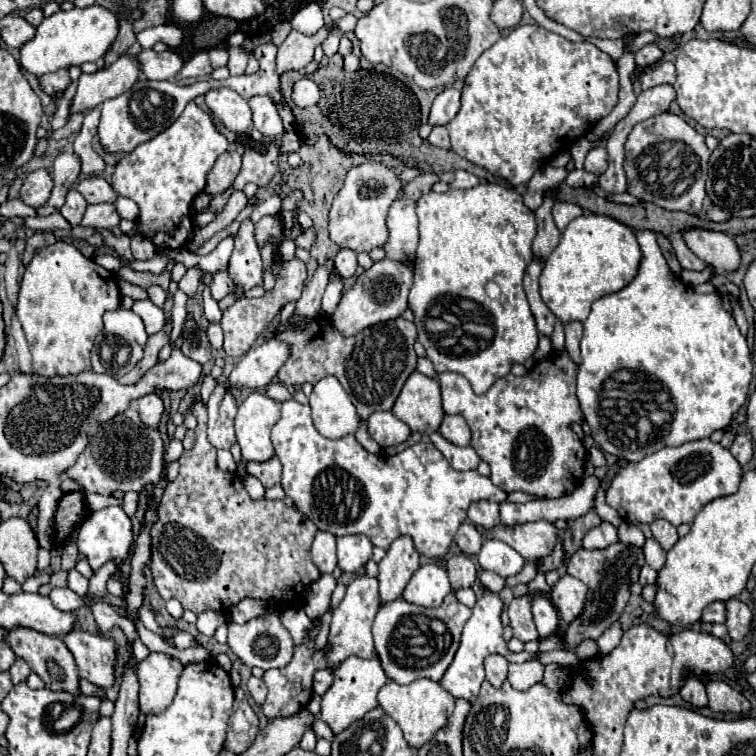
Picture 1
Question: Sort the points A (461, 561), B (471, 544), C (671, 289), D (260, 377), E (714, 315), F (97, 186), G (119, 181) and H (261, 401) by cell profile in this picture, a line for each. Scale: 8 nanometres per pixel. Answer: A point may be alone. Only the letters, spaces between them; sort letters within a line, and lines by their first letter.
A
B
C E
D
F
G
H

